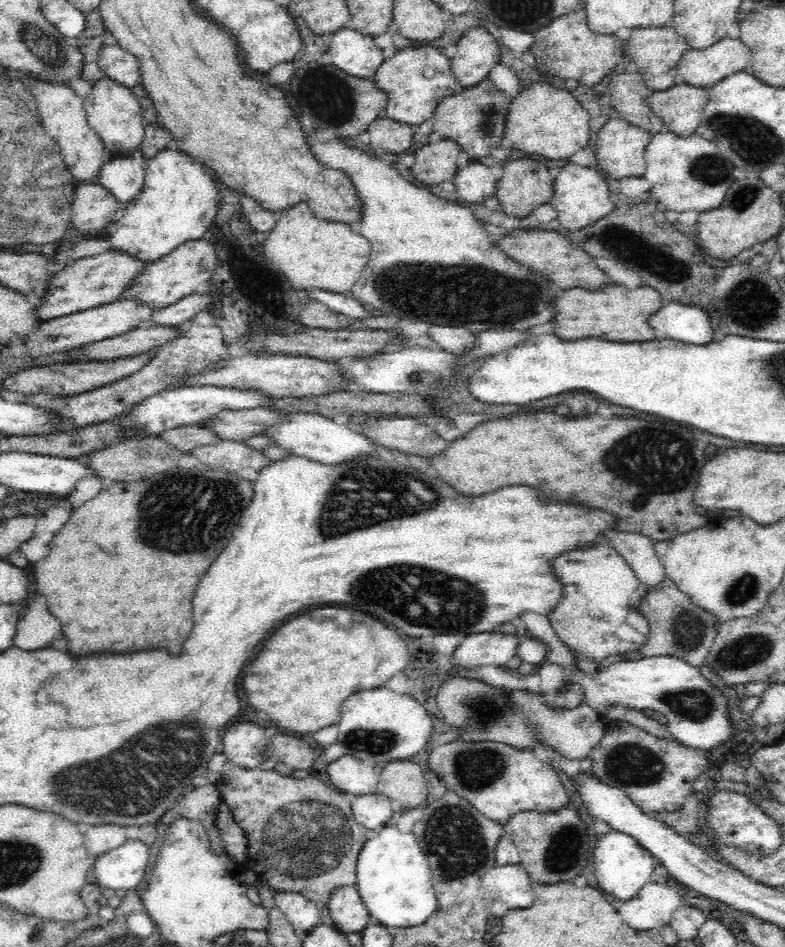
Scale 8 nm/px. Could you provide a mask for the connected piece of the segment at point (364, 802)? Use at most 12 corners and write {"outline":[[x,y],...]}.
{"outline":[[378,793],[351,802],[355,819],[375,835],[393,815],[390,799]]}

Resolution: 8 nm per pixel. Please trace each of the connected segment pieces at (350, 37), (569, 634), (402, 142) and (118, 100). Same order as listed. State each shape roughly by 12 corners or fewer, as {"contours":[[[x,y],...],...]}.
{"contours":[[[332,33],[326,60],[372,79],[385,58],[370,36]],[[602,542],[554,560],[547,617],[577,660],[642,648],[649,590]],[[380,116],[368,127],[373,154],[406,152],[410,124]],[[104,78],[84,100],[90,128],[111,156],[141,148],[143,108]]]}

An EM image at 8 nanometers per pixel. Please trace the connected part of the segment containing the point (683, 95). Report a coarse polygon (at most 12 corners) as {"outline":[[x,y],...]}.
{"outline":[[676,80],[647,103],[668,130],[697,132],[706,88]]}

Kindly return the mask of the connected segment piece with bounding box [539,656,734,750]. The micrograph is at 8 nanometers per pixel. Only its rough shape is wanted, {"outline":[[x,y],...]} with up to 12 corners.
{"outline":[[649,656],[586,672],[544,663],[541,694],[654,710],[683,746],[732,736],[730,706],[700,670]]}

